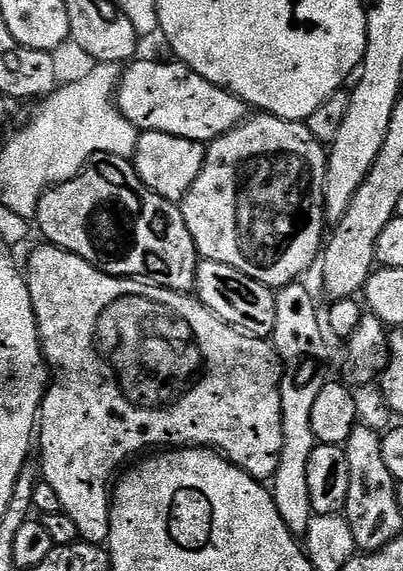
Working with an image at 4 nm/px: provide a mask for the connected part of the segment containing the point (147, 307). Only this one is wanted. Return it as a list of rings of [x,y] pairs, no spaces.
[[[42,242],[42,245],[24,264],[26,285],[32,298],[32,310],[38,323],[38,338],[42,341],[42,355],[48,365],[48,387],[42,397],[40,427],[36,432],[36,452],[42,455],[40,463],[41,479],[60,498],[62,511],[72,522],[76,522],[79,537],[85,543],[105,545],[110,538],[110,501],[114,471],[125,460],[133,461],[137,452],[145,448],[166,450],[176,448],[208,448],[230,460],[240,470],[244,470],[253,480],[273,481],[280,466],[280,450],[284,450],[284,422],[282,421],[282,365],[274,351],[273,343],[260,336],[249,336],[231,324],[226,324],[212,310],[204,307],[193,295],[173,292],[167,288],[157,288],[149,282],[125,276],[110,276],[96,266],[84,262],[76,254],[58,248],[55,244]]]

